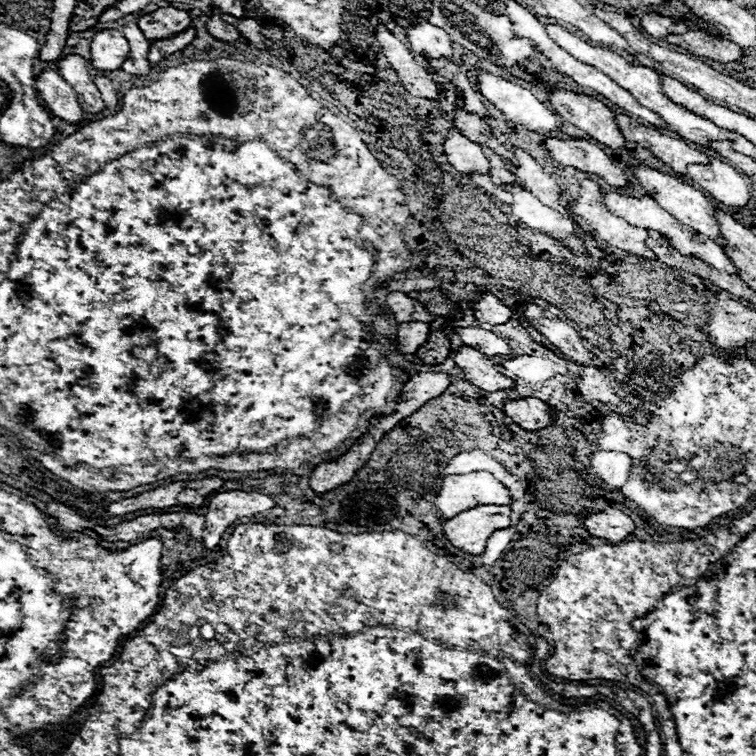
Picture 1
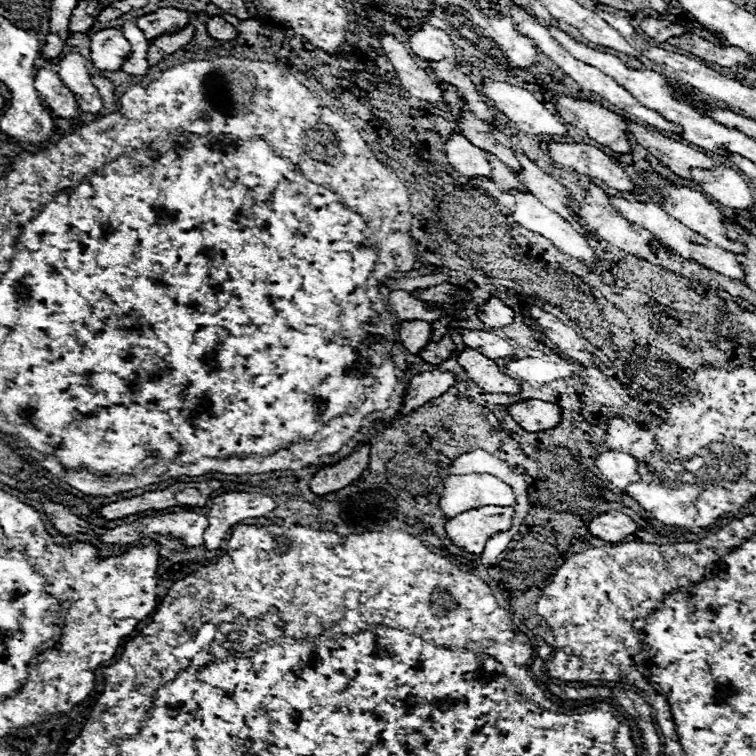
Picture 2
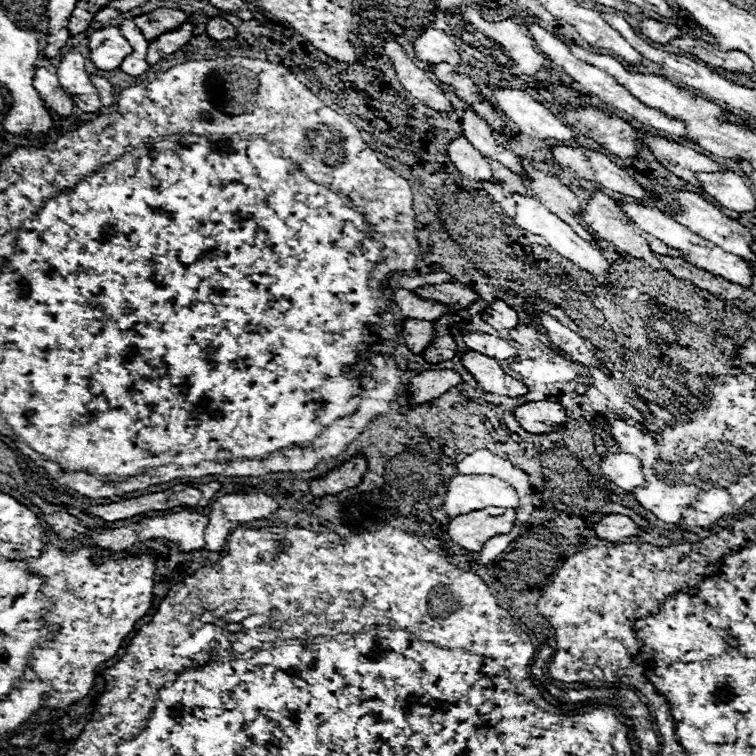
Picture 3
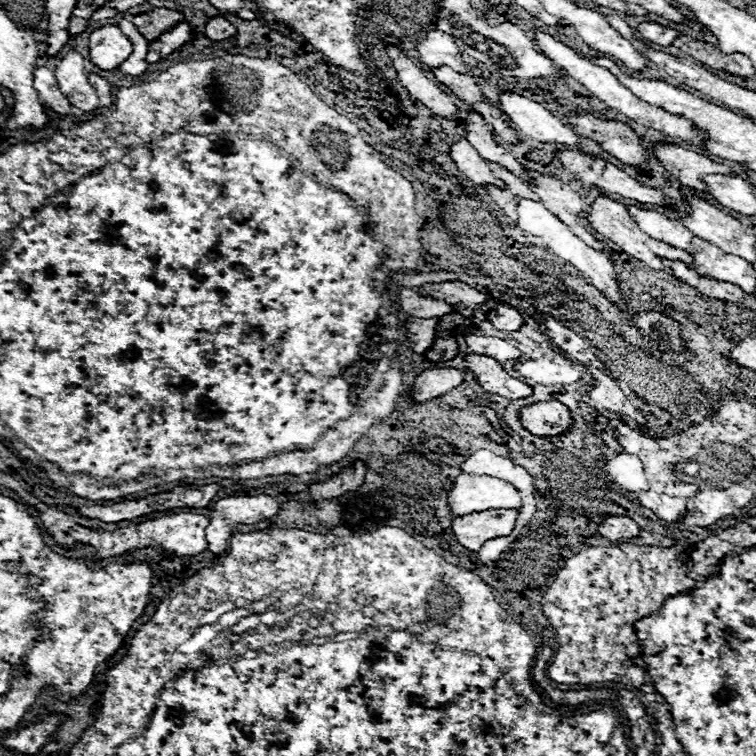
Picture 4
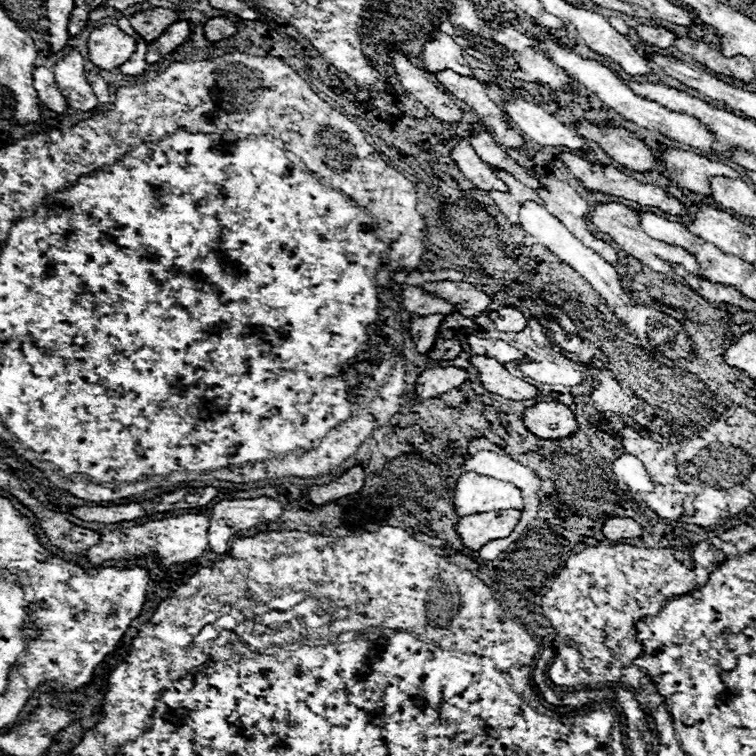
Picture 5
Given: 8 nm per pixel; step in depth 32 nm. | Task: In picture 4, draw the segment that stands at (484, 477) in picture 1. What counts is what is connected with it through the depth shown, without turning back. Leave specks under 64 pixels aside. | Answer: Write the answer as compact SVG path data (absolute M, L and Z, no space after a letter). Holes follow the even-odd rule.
M460 474L450 488L448 510L454 516L482 512L488 508L520 508L522 500L516 488L504 480L478 474Z

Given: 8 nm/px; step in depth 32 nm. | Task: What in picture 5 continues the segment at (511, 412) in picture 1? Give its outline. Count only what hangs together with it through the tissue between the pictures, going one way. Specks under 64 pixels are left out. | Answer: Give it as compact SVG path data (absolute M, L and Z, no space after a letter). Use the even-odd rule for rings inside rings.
M556 400L528 406L522 422L538 438L566 438L578 428L572 410Z

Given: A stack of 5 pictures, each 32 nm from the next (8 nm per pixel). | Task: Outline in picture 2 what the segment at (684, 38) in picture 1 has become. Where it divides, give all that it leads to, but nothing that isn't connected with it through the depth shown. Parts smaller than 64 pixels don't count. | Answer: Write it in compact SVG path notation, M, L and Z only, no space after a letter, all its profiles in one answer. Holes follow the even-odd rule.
M686 32L682 36L672 36L668 44L674 44L678 48L684 48L692 52L694 56L700 56L702 60L716 62L720 66L734 66L734 64L746 64L748 54L742 48L736 46L722 46L720 42L710 42L694 32Z

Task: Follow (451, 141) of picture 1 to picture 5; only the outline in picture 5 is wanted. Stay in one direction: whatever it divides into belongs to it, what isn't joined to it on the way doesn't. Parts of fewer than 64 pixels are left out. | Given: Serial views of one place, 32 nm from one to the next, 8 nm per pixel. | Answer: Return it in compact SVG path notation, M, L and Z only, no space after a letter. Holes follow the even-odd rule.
M460 140L454 148L452 148L452 160L458 164L458 168L462 170L462 174L476 186L482 190L508 190L506 184L494 176L494 172L490 170L490 166L474 152L474 148L466 142Z

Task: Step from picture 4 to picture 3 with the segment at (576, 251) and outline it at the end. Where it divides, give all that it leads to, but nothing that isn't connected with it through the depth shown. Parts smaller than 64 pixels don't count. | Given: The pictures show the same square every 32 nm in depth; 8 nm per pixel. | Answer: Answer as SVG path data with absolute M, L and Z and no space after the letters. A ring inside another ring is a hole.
M514 194L514 200L516 200L516 218L514 218L514 222L516 222L520 228L524 228L524 230L528 230L528 232L532 232L532 234L538 234L538 236L542 236L542 238L546 238L548 244L550 244L556 252L560 252L564 258L576 262L576 264L578 264L580 268L584 268L586 272L594 274L594 276L598 278L598 282L604 282L604 280L606 280L606 274L610 272L610 266L608 266L608 262L602 258L602 254L600 254L594 246L590 246L586 240L582 240L564 220L560 220L556 214L552 214L552 212L550 212L542 202L538 202L536 198Z

